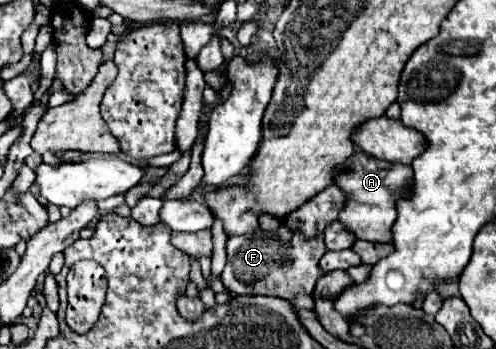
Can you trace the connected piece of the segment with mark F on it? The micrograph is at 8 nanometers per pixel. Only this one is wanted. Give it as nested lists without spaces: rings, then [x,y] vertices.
[[[282,223],[278,231],[270,233],[270,237],[228,237],[226,253],[228,263],[222,271],[222,283],[232,295],[274,295],[290,301],[296,307],[314,309],[314,283],[324,275],[318,267],[318,261],[326,253],[324,239],[320,235],[308,239],[298,231],[290,231],[286,223]]]

